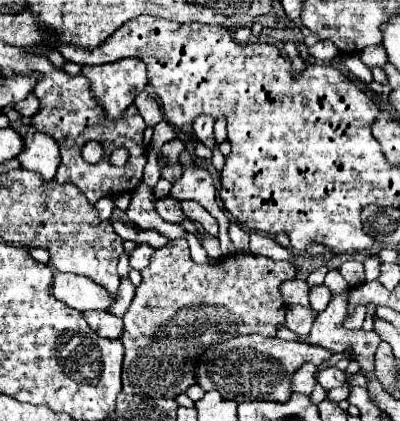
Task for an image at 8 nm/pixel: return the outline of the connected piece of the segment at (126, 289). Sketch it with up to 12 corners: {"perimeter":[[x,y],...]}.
{"perimeter":[[122,277],[115,302],[108,311],[122,318],[135,295],[128,277]]}

